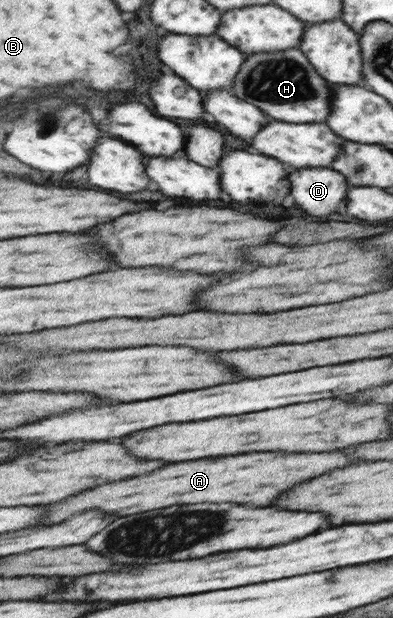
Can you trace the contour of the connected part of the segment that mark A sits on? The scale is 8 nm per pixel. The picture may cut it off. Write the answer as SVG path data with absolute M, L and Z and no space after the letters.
M248 453L248 455L232 455L224 459L200 459L188 463L172 463L162 467L160 471L152 471L148 475L104 483L104 487L84 491L74 495L72 499L60 501L52 507L52 513L44 517L38 525L54 525L64 523L80 513L102 509L112 515L134 515L152 509L172 507L172 505L190 505L190 503L240 503L252 507L266 507L274 503L280 495L288 493L300 481L318 477L336 467L350 465L352 459L342 453Z

